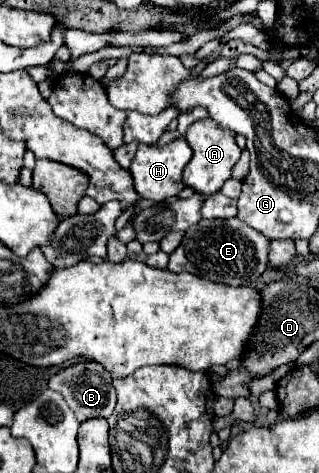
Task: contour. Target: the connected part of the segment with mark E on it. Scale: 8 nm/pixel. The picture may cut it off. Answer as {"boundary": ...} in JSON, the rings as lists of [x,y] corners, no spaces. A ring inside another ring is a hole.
{"boundary":[[[239,218],[227,220],[201,220],[199,224],[185,230],[183,242],[175,252],[169,254],[167,270],[179,274],[189,272],[199,278],[207,278],[217,284],[227,286],[247,286],[259,280],[259,276],[267,270],[267,254],[269,240],[255,232],[251,226],[243,224]]]}

